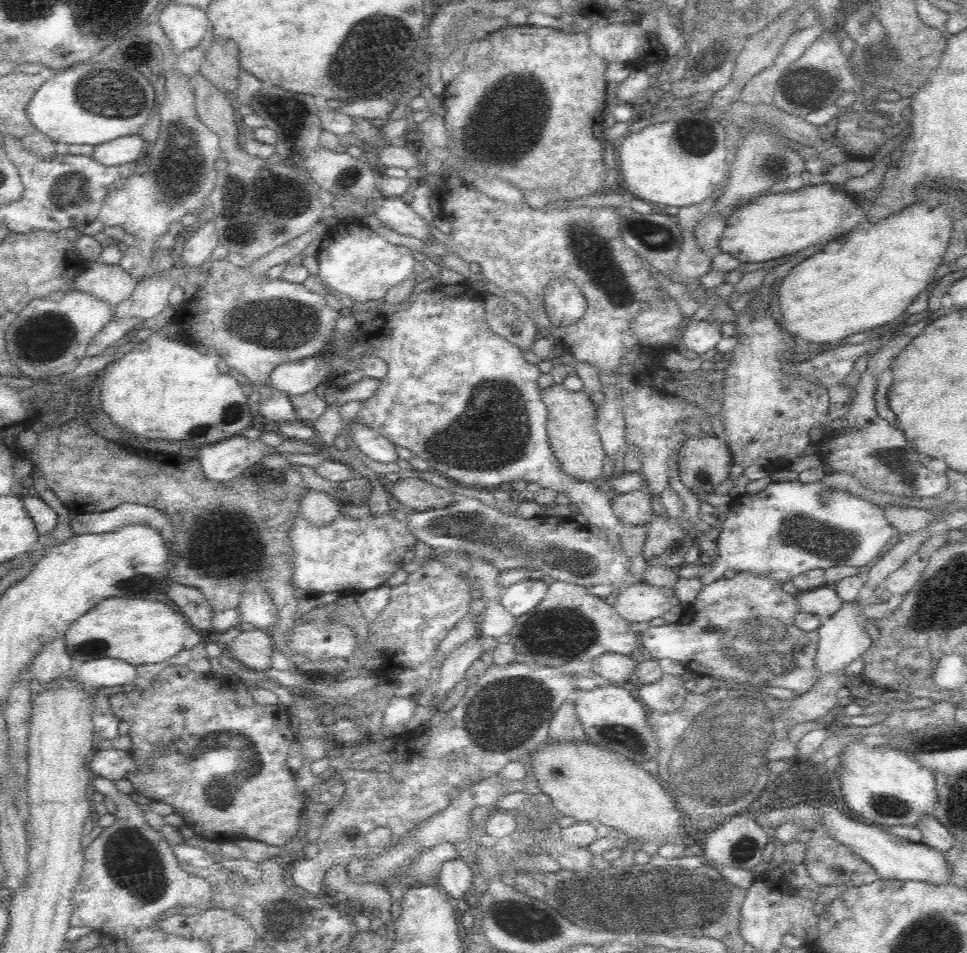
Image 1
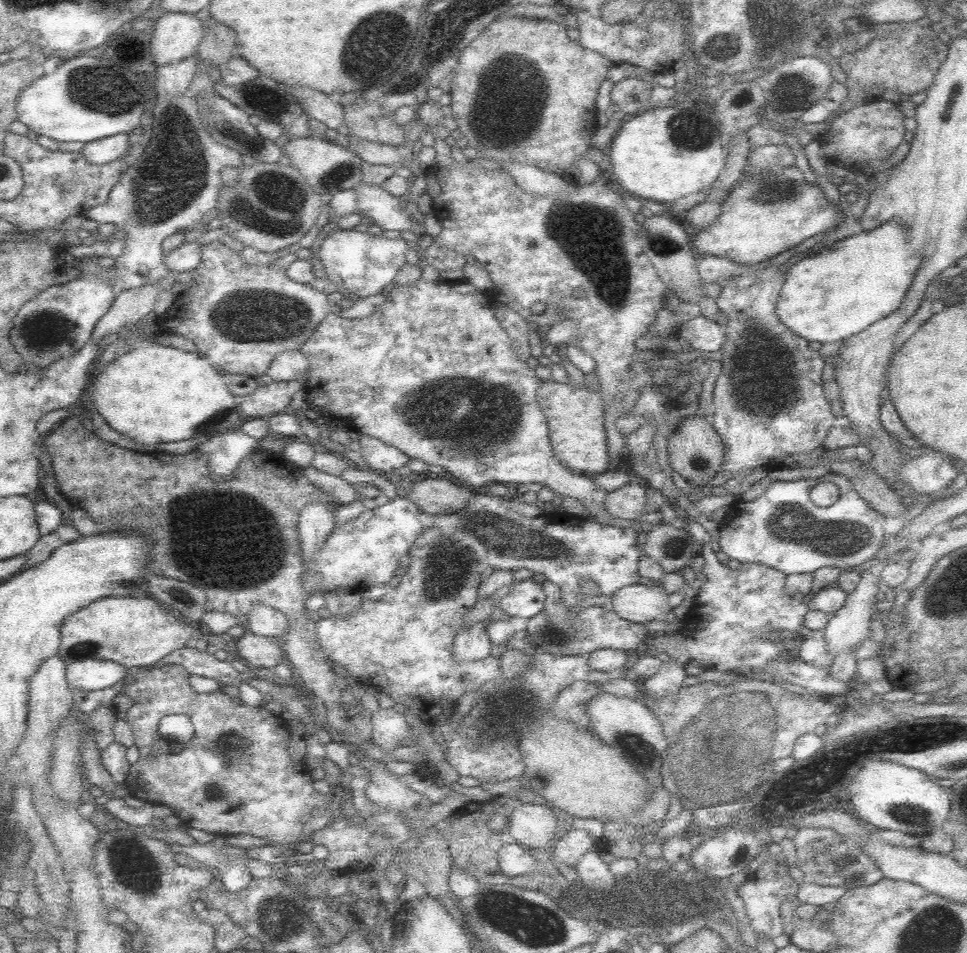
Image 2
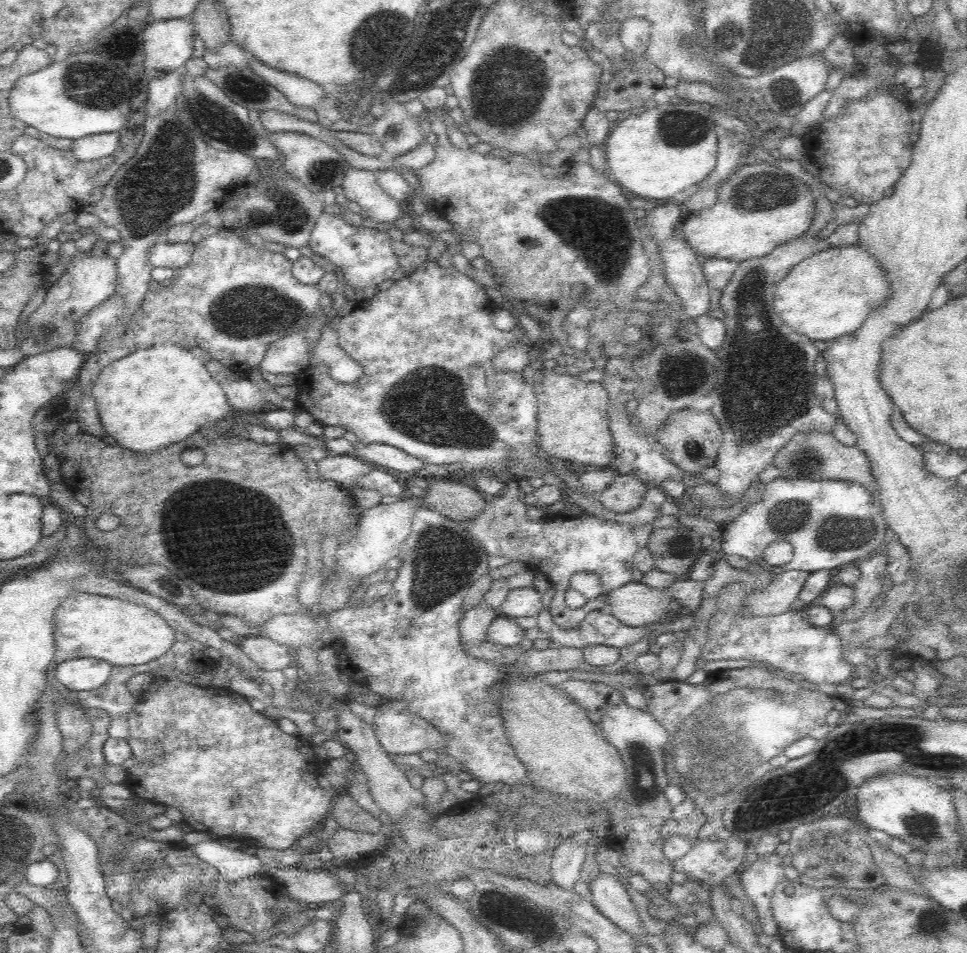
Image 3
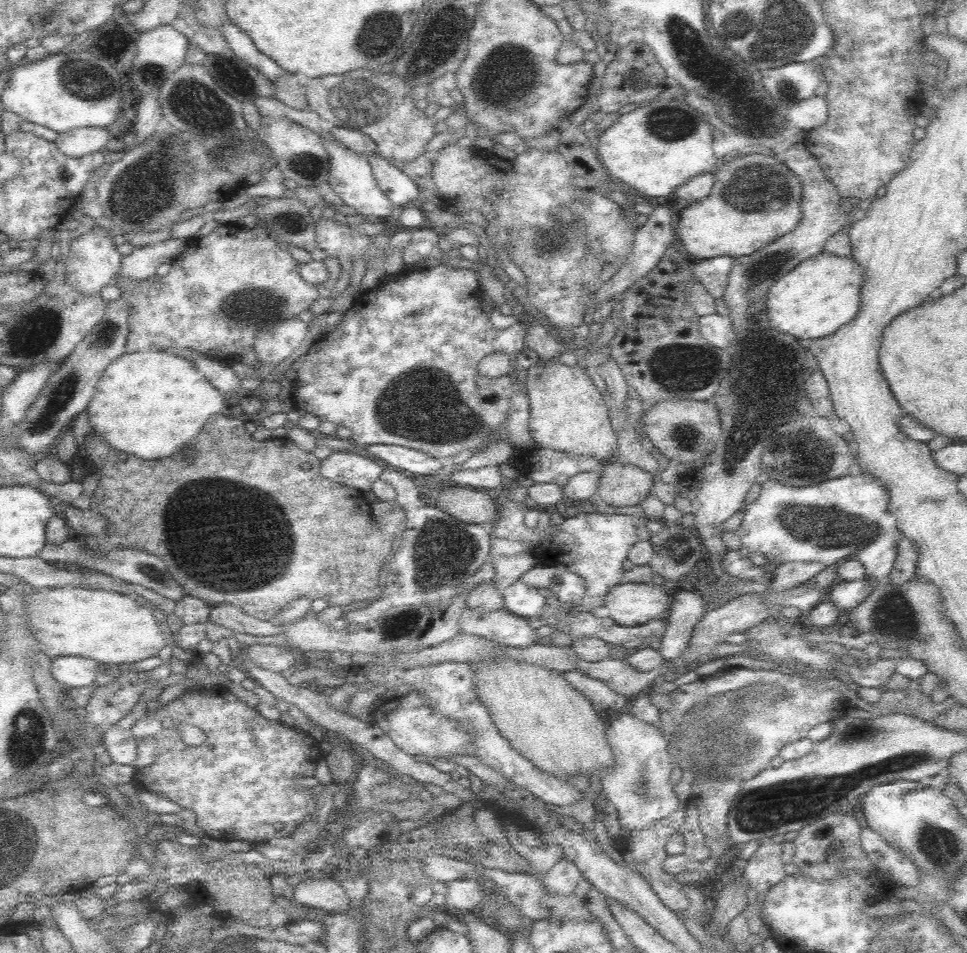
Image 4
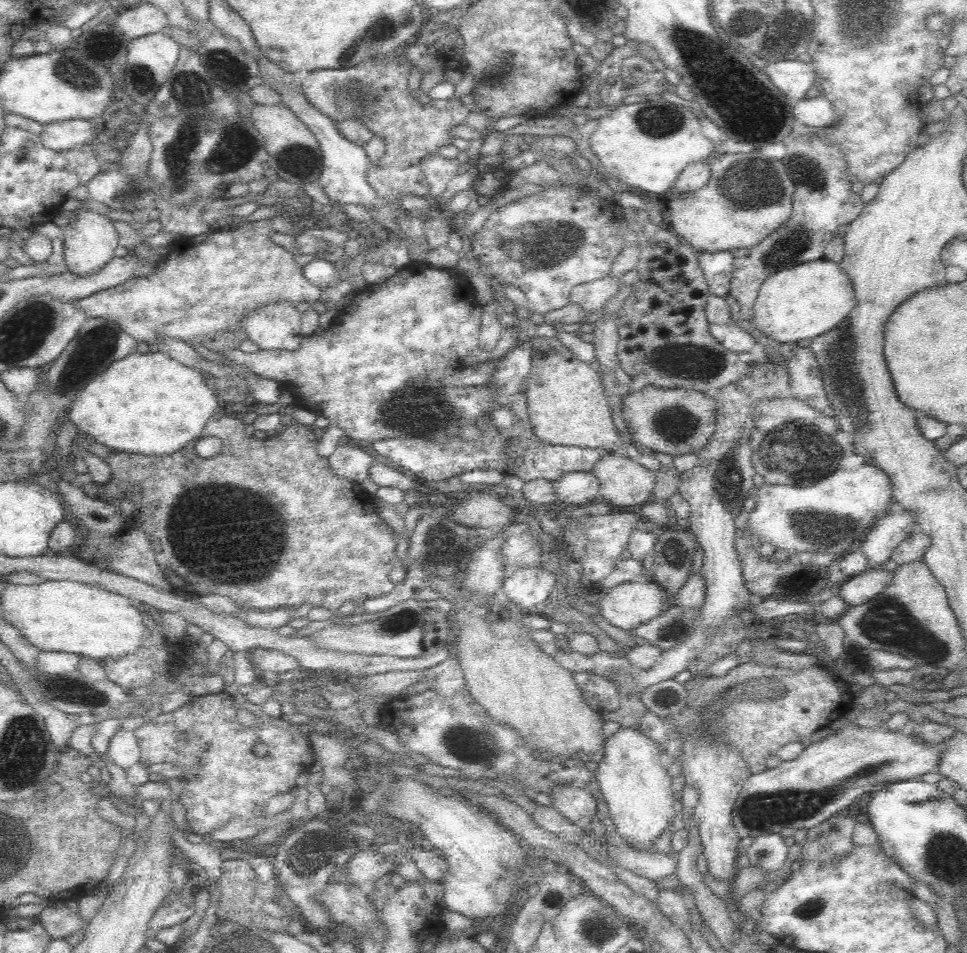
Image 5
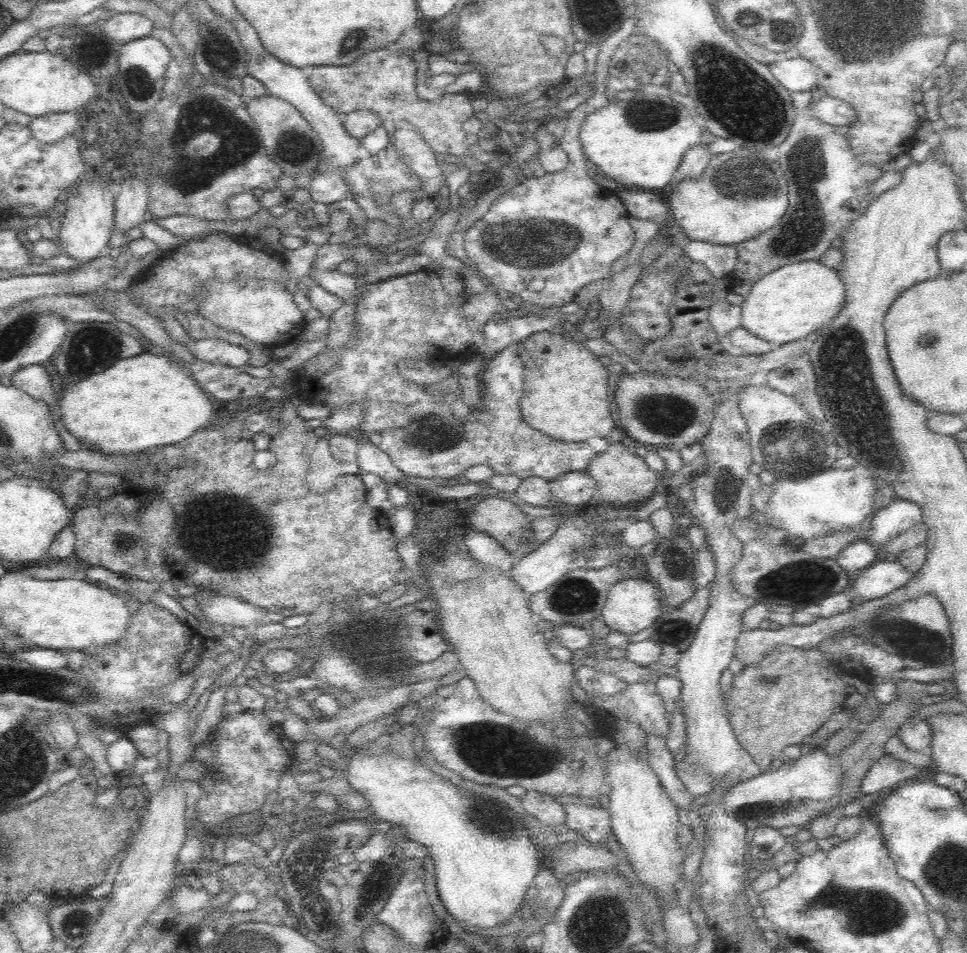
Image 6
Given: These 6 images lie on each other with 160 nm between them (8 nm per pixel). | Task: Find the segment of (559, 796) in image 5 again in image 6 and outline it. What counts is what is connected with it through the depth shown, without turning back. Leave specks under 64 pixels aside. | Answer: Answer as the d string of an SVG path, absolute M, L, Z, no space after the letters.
M571 799L566 800L564 805L566 825L591 844L609 846L608 836L612 831L611 816L607 808L574 803Z

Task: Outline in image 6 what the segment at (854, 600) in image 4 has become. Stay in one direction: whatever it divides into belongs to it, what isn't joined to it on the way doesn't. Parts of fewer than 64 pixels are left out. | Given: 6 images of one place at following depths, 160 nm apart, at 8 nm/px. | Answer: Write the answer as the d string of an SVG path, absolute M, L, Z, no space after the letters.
M877 559L855 579L852 596L861 603L882 598L910 582L913 574L899 561Z

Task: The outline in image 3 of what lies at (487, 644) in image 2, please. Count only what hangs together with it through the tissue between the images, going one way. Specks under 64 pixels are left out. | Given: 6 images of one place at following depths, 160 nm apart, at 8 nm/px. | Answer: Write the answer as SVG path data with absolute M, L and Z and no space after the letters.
M478 602L470 608L459 623L459 633L463 644L478 644L486 641L486 630L497 618L497 610L494 610L484 603Z

